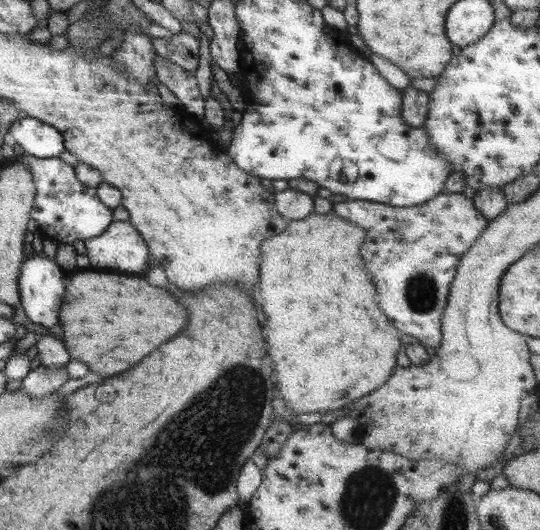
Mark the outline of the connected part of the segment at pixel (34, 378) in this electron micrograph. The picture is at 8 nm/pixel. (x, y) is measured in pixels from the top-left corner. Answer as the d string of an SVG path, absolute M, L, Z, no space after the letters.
M38 366L30 370L21 381L21 390L28 397L46 397L56 393L66 381L70 380L66 368L46 368Z

